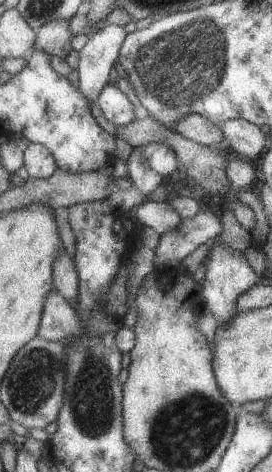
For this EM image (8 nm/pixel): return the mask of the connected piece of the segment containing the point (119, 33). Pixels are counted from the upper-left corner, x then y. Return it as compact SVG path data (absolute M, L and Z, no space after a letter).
M115 24L104 25L99 31L90 31L90 41L72 56L72 62L78 74L78 91L94 104L103 86L113 79L113 64L117 59L118 49L121 47L126 33L121 26Z

